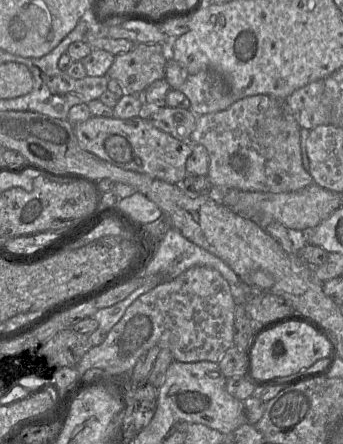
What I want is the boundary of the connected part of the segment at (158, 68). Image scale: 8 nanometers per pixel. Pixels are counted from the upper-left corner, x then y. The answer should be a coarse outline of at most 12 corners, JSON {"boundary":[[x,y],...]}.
{"boundary":[[135,44],[105,76],[126,94],[165,78],[164,44]]}

